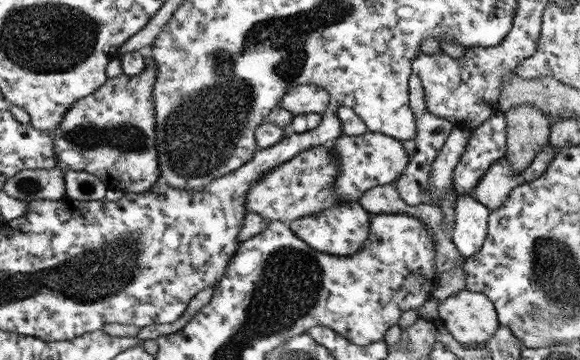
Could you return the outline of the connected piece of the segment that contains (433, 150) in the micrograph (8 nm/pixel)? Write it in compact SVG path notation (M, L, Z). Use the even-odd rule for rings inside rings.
M412 72L409 76L409 105L415 120L417 122L417 135L414 140L402 140L403 147L408 153L408 164L404 172L392 183L397 186L398 192L402 200L410 206L418 206L419 204L432 204L433 198L431 197L431 190L429 187L429 180L431 177L432 163L439 150L445 145L448 135L455 127L454 124L438 118L435 114L430 114L424 100L424 90L421 87L421 78Z

